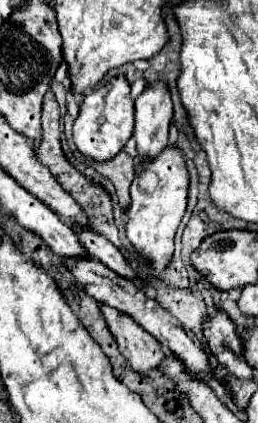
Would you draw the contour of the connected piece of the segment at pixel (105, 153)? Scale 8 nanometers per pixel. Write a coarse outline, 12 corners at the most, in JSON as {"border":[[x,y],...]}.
{"border":[[124,74],[84,96],[78,150],[114,158],[132,136],[134,102]]}

